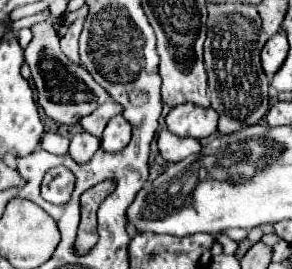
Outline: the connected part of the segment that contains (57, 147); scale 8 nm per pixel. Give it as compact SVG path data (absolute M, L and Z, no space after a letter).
M44 130L42 138L40 138L40 148L48 150L52 154L58 154L58 156L68 152L68 144L70 144L68 138L64 138L64 136L56 134L56 132L48 132L48 130Z

